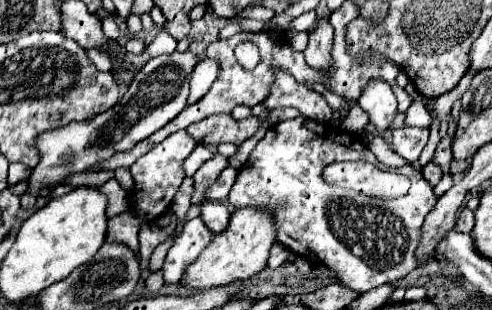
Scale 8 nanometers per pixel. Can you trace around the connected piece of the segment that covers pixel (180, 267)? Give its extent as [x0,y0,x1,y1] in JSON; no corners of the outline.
[163,218,213,284]

